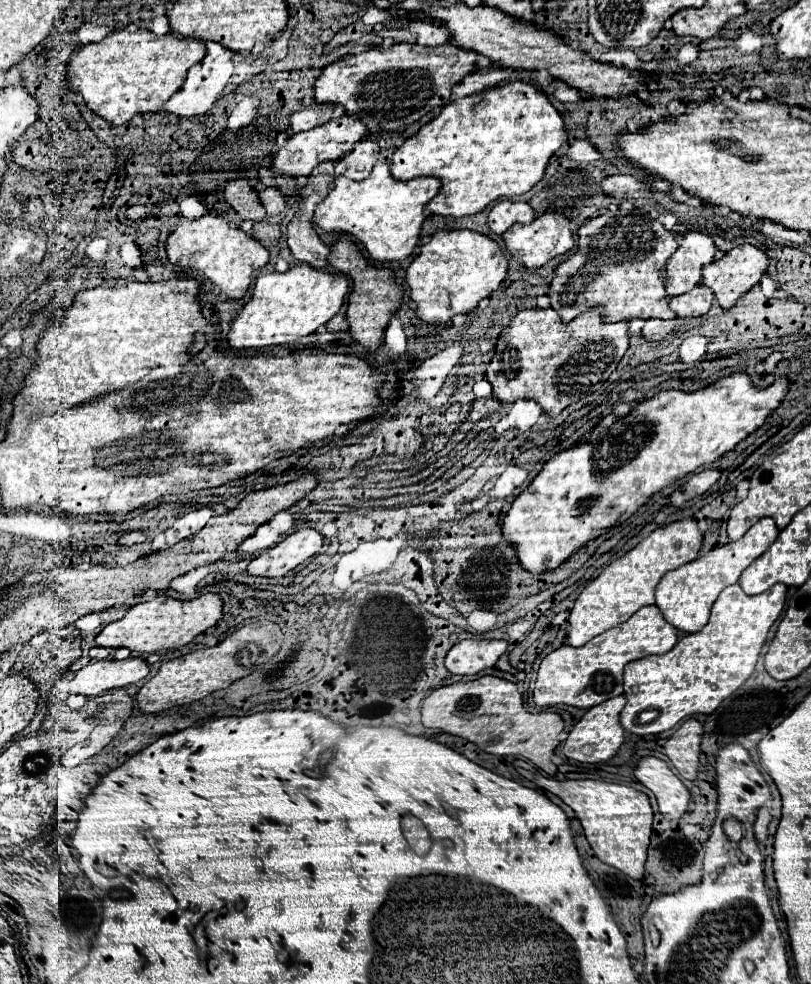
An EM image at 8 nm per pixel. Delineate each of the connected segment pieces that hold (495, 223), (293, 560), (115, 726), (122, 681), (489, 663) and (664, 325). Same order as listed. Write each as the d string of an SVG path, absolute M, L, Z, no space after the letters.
M498 201L488 215L488 227L494 233L502 235L514 223L530 223L534 219L536 219L536 213L526 201Z
M298 529L276 547L270 547L254 557L248 565L248 573L260 577L282 577L306 559L318 555L322 545L324 537L316 529Z
M116 721L116 723L110 723L110 725L100 725L100 727L96 727L86 741L78 743L76 747L72 747L72 749L64 755L62 763L68 765L68 767L74 767L74 765L80 765L82 761L86 761L88 757L98 755L98 753L118 735L118 731L122 729L122 725L124 725L122 721Z
M128 657L124 661L90 661L70 681L70 693L96 697L110 689L120 689L128 687L130 683L138 683L148 673L148 663L138 657Z
M466 639L448 651L446 667L454 675L478 675L480 671L494 667L506 649L508 641Z
M648 319L642 329L642 335L648 341L660 341L666 337L666 333L668 333L668 321L660 321L660 319Z

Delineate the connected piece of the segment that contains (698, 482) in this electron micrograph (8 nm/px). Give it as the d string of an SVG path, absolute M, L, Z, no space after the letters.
M704 469L704 471L696 473L696 475L692 475L680 489L676 489L670 495L670 503L674 507L680 507L682 503L694 499L696 495L706 493L718 479L720 479L720 471L716 471L716 469Z

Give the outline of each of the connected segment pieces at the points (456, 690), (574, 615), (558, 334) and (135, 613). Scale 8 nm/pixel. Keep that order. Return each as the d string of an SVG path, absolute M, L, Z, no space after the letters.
M484 675L474 681L452 683L432 691L422 703L422 725L464 737L492 755L520 755L542 769L546 775L556 775L552 755L560 743L558 735L564 729L562 717L552 711L526 711L524 699L516 685L506 679Z
M682 519L670 525L658 527L646 539L642 539L632 551L618 561L610 563L594 581L590 581L578 595L570 611L568 641L572 647L582 647L596 635L628 621L638 609L654 605L654 589L664 573L686 565L698 557L702 545L702 533L696 519Z
M550 309L520 311L498 339L496 353L488 363L486 379L502 403L534 399L544 413L556 417L568 405L594 391L596 383L608 381L628 349L628 323L602 323L600 309L588 309L564 325Z
M204 593L192 601L176 601L172 597L156 597L132 607L120 621L106 625L96 637L98 647L128 647L130 651L156 653L188 645L196 635L214 627L222 617L222 599L214 593Z

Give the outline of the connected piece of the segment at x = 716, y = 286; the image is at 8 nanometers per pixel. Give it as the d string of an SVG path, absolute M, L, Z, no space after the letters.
M738 245L702 269L702 283L714 291L722 309L732 309L744 293L748 293L754 285L760 283L766 269L768 269L768 255L762 249L754 245Z

